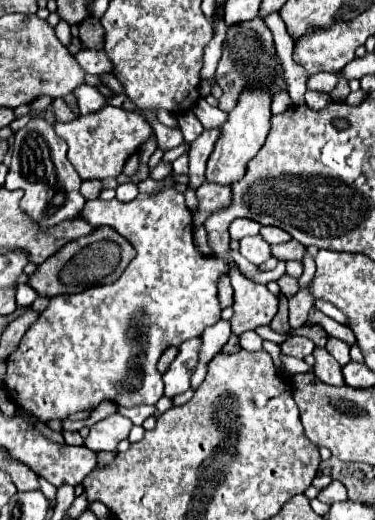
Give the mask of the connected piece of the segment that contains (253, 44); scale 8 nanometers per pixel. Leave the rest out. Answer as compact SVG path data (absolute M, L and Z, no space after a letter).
M256 17L252 21L242 21L242 23L236 23L236 25L228 25L222 59L220 59L218 69L216 69L216 83L224 89L218 107L226 113L236 107L238 97L248 87L266 83L272 93L286 91L282 59L276 53L272 31L268 29L268 25L260 17Z

